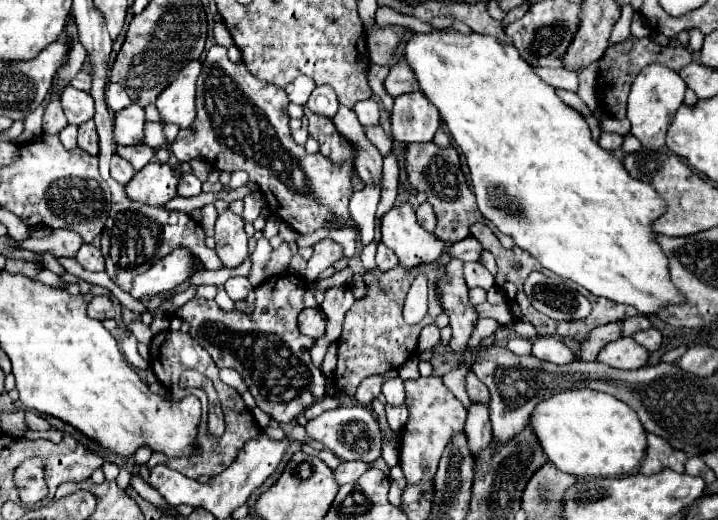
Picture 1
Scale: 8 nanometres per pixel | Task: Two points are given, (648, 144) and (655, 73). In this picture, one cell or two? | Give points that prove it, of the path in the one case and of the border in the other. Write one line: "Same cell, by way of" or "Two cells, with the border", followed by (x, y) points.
Same cell, by way of (643, 102)

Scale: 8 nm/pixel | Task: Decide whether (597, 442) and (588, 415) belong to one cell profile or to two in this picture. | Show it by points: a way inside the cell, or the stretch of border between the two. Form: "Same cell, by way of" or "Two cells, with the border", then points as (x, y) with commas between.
Same cell, by way of (592, 430)

